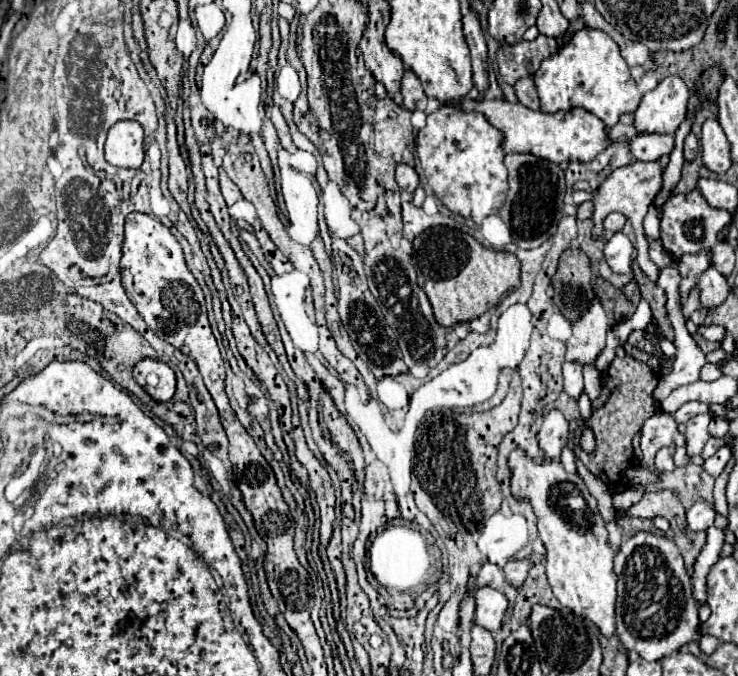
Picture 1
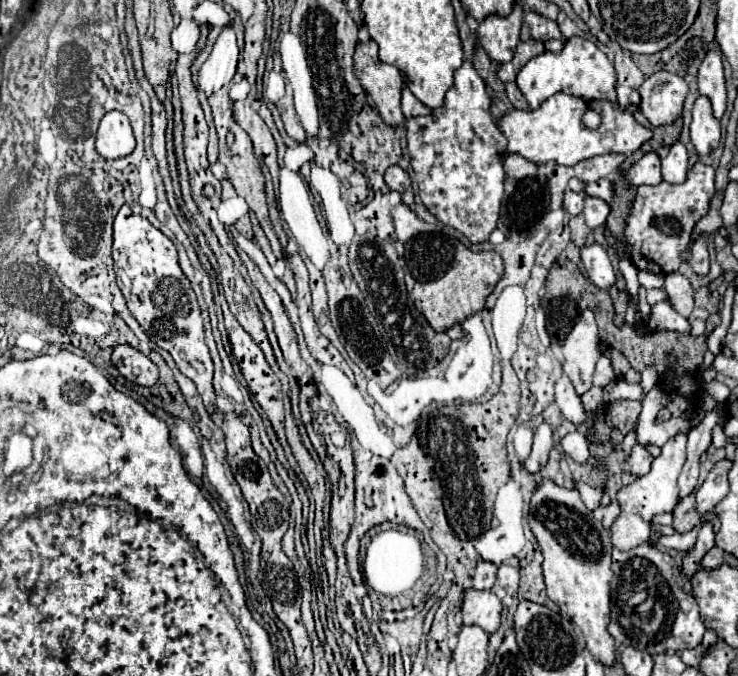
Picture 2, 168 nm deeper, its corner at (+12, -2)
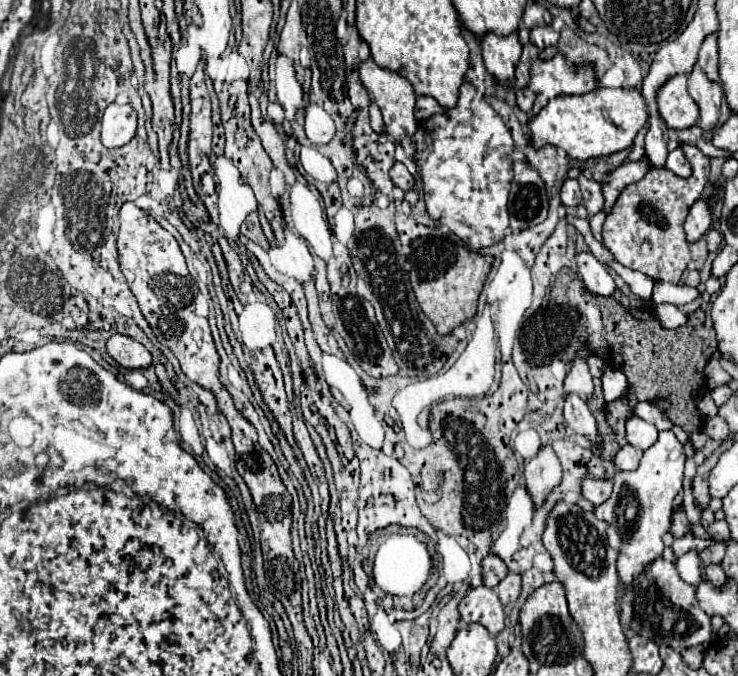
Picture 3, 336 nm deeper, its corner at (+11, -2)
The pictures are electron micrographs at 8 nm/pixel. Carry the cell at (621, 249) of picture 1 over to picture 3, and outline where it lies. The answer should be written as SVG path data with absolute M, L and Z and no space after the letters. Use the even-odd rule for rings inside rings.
M579 253L577 255L577 267L581 281L585 285L585 291L593 295L611 295L615 291L615 281L605 265L601 265L593 253Z

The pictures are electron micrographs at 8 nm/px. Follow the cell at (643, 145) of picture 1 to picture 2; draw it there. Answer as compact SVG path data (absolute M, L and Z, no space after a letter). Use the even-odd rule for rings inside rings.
M556 93L554 97L546 99L536 111L518 111L512 109L496 119L498 129L508 139L508 153L520 153L522 157L546 165L546 163L558 163L558 165L576 165L584 159L602 155L602 153L622 153L632 155L638 151L646 141L652 139L652 129L646 129L634 121L634 117L626 111L622 111L618 105L612 105L608 101L592 101L586 103L582 99L576 99L566 93ZM600 105L602 123L598 129L590 131L582 123L582 115L586 109L596 109Z

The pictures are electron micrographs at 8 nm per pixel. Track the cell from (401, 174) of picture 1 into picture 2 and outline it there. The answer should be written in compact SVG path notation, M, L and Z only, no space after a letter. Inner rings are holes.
M398 165L388 167L384 179L386 179L386 185L388 185L392 191L404 193L406 189L410 189L410 177L408 177L408 173L406 173L402 167L398 167Z

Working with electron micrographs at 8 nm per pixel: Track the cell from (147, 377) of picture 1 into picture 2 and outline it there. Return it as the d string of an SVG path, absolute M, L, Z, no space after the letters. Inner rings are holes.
M118 345L114 347L112 353L112 363L120 371L120 375L136 385L142 387L152 387L158 383L158 367L140 351L128 347L128 345Z

